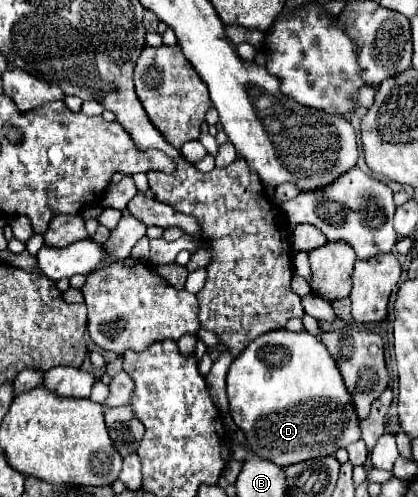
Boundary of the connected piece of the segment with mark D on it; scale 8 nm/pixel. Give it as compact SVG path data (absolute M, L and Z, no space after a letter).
M277 330L277 332L267 332L265 336L259 336L257 340L253 340L231 364L229 372L227 372L227 398L229 398L229 406L231 406L231 418L233 422L237 424L237 428L241 428L245 432L245 438L251 446L251 450L259 456L259 458L265 458L265 460L271 460L275 462L277 466L289 466L289 464L297 464L297 462L303 462L303 460L309 460L309 458L319 458L319 456L331 456L335 454L339 448L345 448L347 444L355 442L361 438L361 430L359 430L359 420L357 420L357 414L353 412L353 402L349 400L349 392L345 392L345 384L341 380L341 374L337 372L337 366L335 366L335 360L329 356L325 344L315 338L313 334L309 332L289 332L289 330Z

